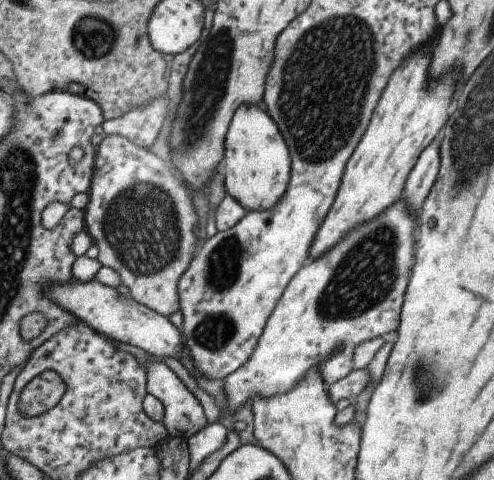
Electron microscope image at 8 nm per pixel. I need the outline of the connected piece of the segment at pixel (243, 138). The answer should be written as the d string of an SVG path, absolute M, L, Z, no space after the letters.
M239 107L228 130L224 159L225 190L249 212L271 210L286 195L292 179L292 153L279 125L265 110Z

